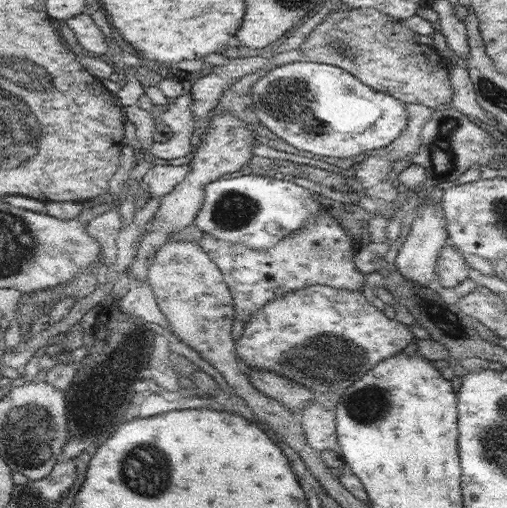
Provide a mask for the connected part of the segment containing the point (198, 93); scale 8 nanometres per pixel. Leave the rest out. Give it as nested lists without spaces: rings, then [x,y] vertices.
[[[293,49],[290,51],[284,51],[282,54],[278,54],[278,56],[274,56],[271,59],[260,57],[260,55],[255,57],[242,57],[242,58],[231,58],[228,59],[228,64],[214,66],[208,72],[208,74],[204,74],[200,79],[196,81],[196,83],[192,84],[192,90],[188,93],[192,96],[192,114],[196,116],[196,129],[207,127],[206,118],[208,116],[208,112],[213,110],[220,104],[220,98],[225,93],[228,93],[228,90],[231,89],[232,85],[235,82],[238,82],[243,76],[254,77],[254,73],[260,71],[262,69],[266,69],[266,71],[274,69],[275,67],[287,64],[294,63],[297,61],[304,60],[302,56],[302,52],[299,49]]]

